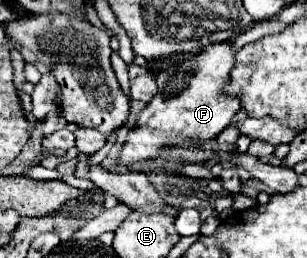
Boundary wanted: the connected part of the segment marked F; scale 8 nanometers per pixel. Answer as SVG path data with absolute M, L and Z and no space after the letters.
M211 43L197 55L161 71L157 75L159 93L139 113L135 133L127 137L119 163L131 165L141 159L151 159L163 145L183 145L183 139L211 139L217 137L241 109L241 99L223 93L225 85L231 83L231 69L235 65L233 43Z

